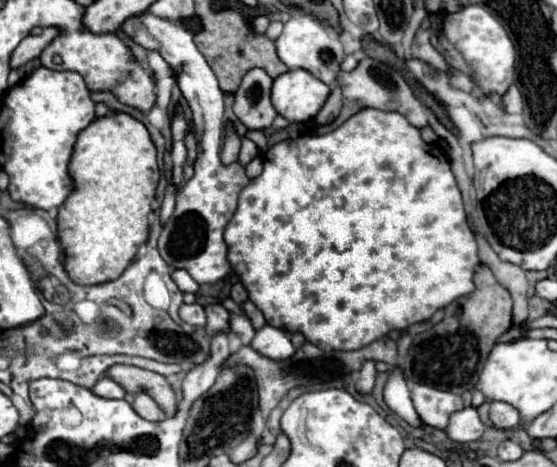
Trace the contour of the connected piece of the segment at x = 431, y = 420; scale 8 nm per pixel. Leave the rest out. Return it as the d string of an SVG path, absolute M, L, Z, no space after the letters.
M416 383L412 389L414 409L420 419L436 429L444 429L448 425L448 417L460 409L464 409L462 397L450 391L440 391L424 383Z

